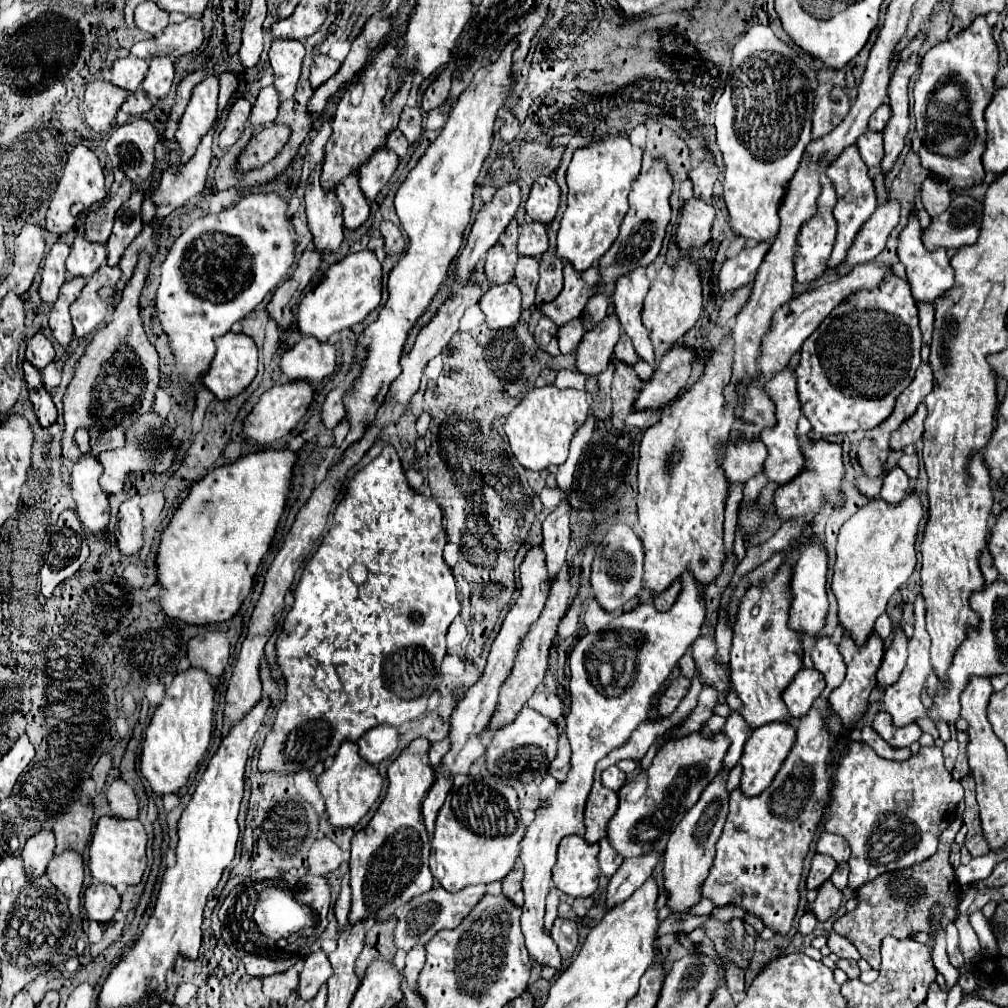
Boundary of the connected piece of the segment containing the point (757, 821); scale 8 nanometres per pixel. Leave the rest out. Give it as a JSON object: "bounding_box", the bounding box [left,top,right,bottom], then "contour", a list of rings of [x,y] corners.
{"bounding_box":[700,637,846,935],"contour":[[[828,637],[816,641],[816,645],[812,649],[812,661],[814,661],[814,669],[818,669],[824,675],[826,689],[814,701],[810,713],[798,721],[794,749],[790,751],[788,759],[782,763],[774,781],[758,797],[746,797],[740,787],[736,787],[730,793],[730,813],[728,813],[724,831],[722,831],[718,845],[716,845],[714,865],[710,867],[710,873],[700,889],[702,897],[710,899],[716,907],[726,907],[726,905],[742,907],[746,913],[760,917],[764,921],[764,925],[770,927],[774,933],[782,933],[782,935],[790,933],[790,929],[792,929],[792,923],[794,923],[794,917],[798,911],[798,903],[800,903],[798,887],[802,881],[804,859],[816,839],[818,825],[820,825],[824,811],[830,803],[832,735],[826,725],[826,719],[832,715],[832,709],[830,709],[828,697],[842,683],[844,673],[846,673],[846,665],[842,661],[842,655],[840,655],[838,647],[832,643],[832,639],[828,639]]]}

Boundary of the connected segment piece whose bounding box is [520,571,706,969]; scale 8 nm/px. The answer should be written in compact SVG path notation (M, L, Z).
M682 573L682 591L668 611L656 611L650 603L638 603L636 609L612 619L612 623L598 631L584 635L570 653L570 693L572 709L566 717L566 735L572 747L570 773L556 795L550 797L546 809L536 811L536 819L522 839L520 859L524 863L524 905L522 931L528 953L540 963L554 969L562 967L562 957L550 939L542 933L542 917L546 895L552 885L552 867L556 861L558 843L568 835L584 833L584 803L590 793L596 763L610 751L622 747L634 729L650 719L652 699L678 665L684 651L700 635L706 617L706 599L698 589L694 573Z

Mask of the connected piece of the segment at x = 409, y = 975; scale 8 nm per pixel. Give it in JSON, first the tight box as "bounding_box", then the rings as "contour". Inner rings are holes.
{"bounding_box":[404,945,426,991],"contour":[[[416,945],[414,949],[408,951],[406,955],[406,967],[404,967],[404,977],[406,977],[406,983],[410,989],[416,991],[416,979],[418,979],[418,973],[420,969],[424,967],[424,961],[426,961],[426,949],[424,945]]]}

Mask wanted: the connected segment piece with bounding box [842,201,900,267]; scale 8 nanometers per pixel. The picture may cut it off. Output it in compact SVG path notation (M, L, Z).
M896 201L878 205L878 209L872 213L872 217L858 231L842 265L856 267L856 265L862 265L866 261L872 261L874 257L878 257L882 253L882 249L886 247L890 231L898 225L898 215L900 215L900 207Z

